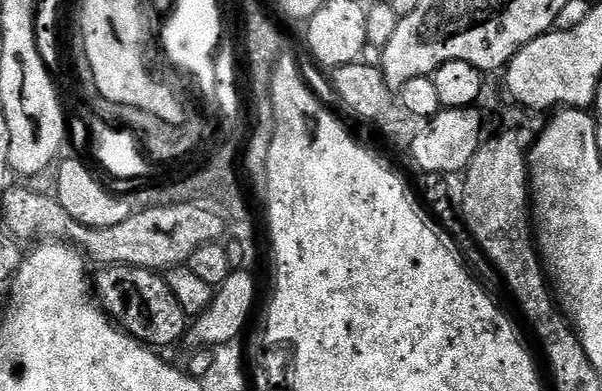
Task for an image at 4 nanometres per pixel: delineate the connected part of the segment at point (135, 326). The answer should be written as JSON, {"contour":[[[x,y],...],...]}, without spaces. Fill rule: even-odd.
{"contour":[[[106,266],[96,276],[96,299],[102,311],[126,335],[140,341],[147,348],[163,350],[178,344],[186,332],[186,311],[176,302],[176,294],[168,286],[165,275],[148,268]]]}

